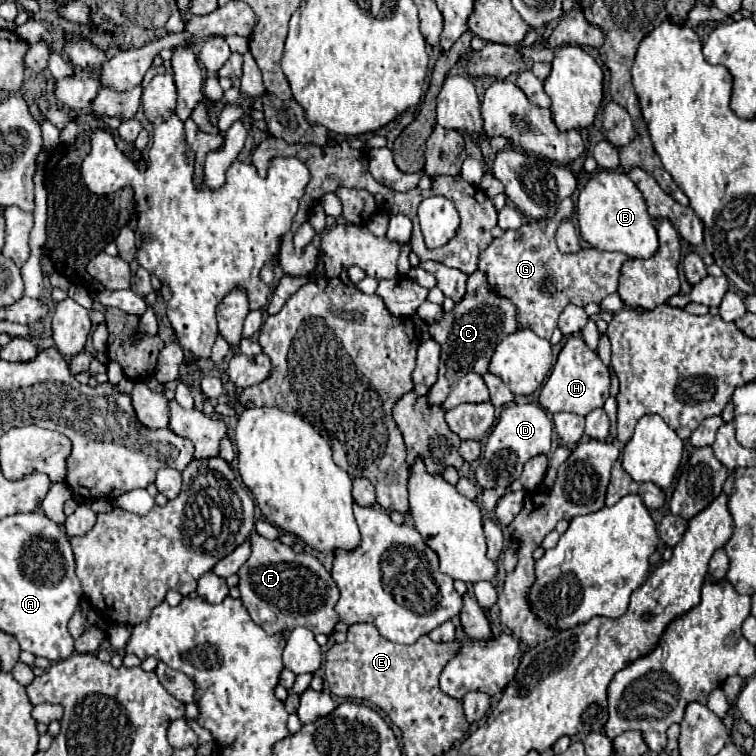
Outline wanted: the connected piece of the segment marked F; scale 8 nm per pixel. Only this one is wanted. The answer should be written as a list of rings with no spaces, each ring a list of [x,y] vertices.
[[[252,533],[252,555],[240,567],[240,599],[248,609],[254,623],[264,627],[268,635],[292,631],[302,625],[312,633],[330,635],[336,621],[340,619],[334,611],[338,603],[340,591],[332,579],[332,575],[324,569],[324,565],[308,553],[296,553],[292,547],[270,541]]]

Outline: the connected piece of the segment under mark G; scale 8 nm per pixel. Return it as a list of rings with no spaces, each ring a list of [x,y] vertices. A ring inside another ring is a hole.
[[[568,197],[560,203],[552,221],[528,221],[516,231],[506,231],[480,253],[480,269],[488,275],[492,289],[518,307],[520,329],[530,329],[544,339],[552,337],[560,311],[568,303],[584,307],[588,303],[600,303],[606,295],[616,293],[620,267],[628,259],[624,253],[610,253],[592,247],[574,255],[560,253],[554,241],[554,233],[560,223],[558,217],[570,217],[572,211],[574,201]]]

